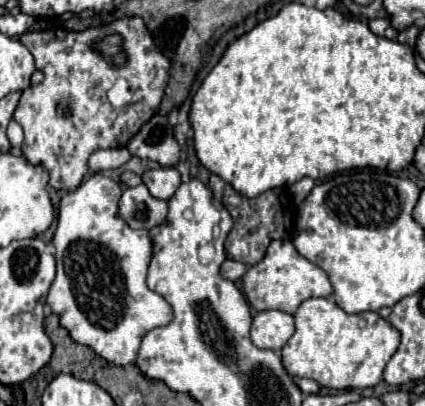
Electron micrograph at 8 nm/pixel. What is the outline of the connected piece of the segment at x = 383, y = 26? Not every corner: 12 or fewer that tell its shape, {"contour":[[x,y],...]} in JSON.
{"contour":[[388,19],[366,21],[371,31],[379,36],[394,39],[398,32]]}

